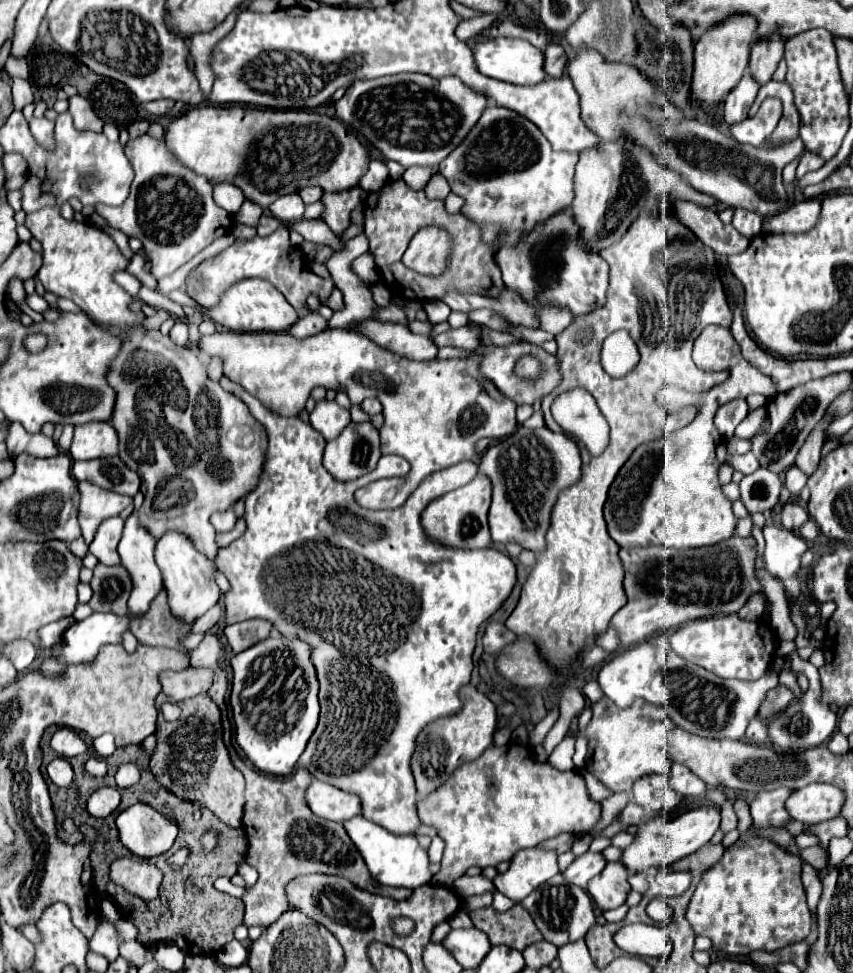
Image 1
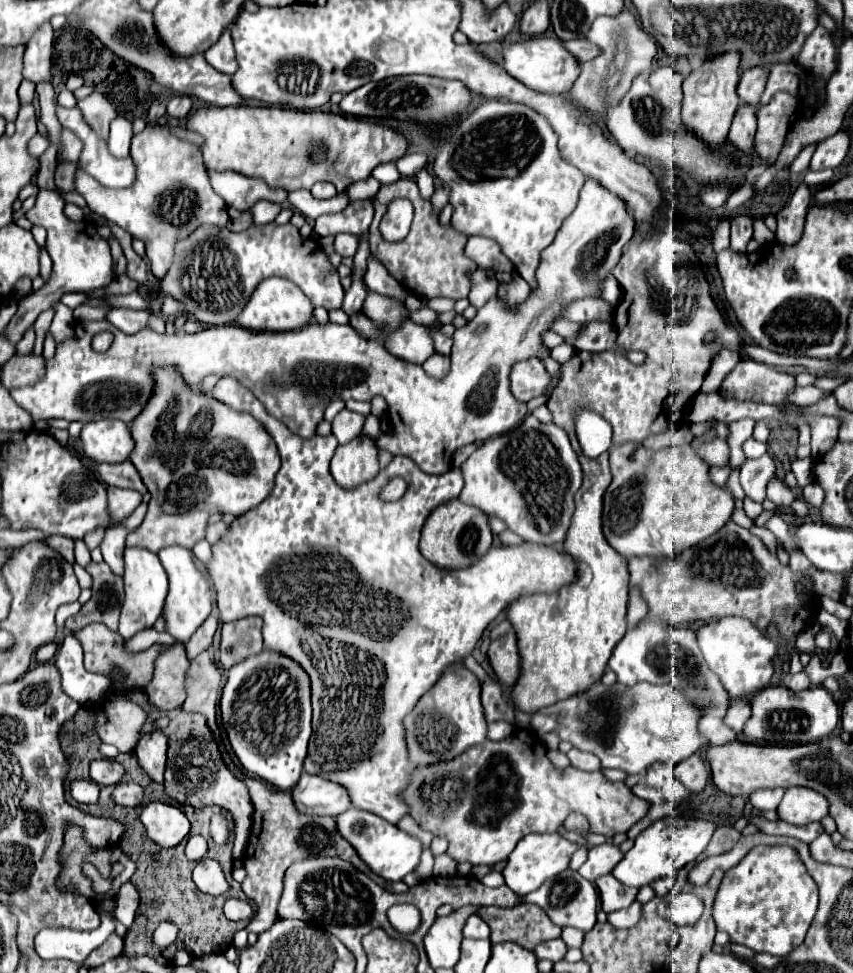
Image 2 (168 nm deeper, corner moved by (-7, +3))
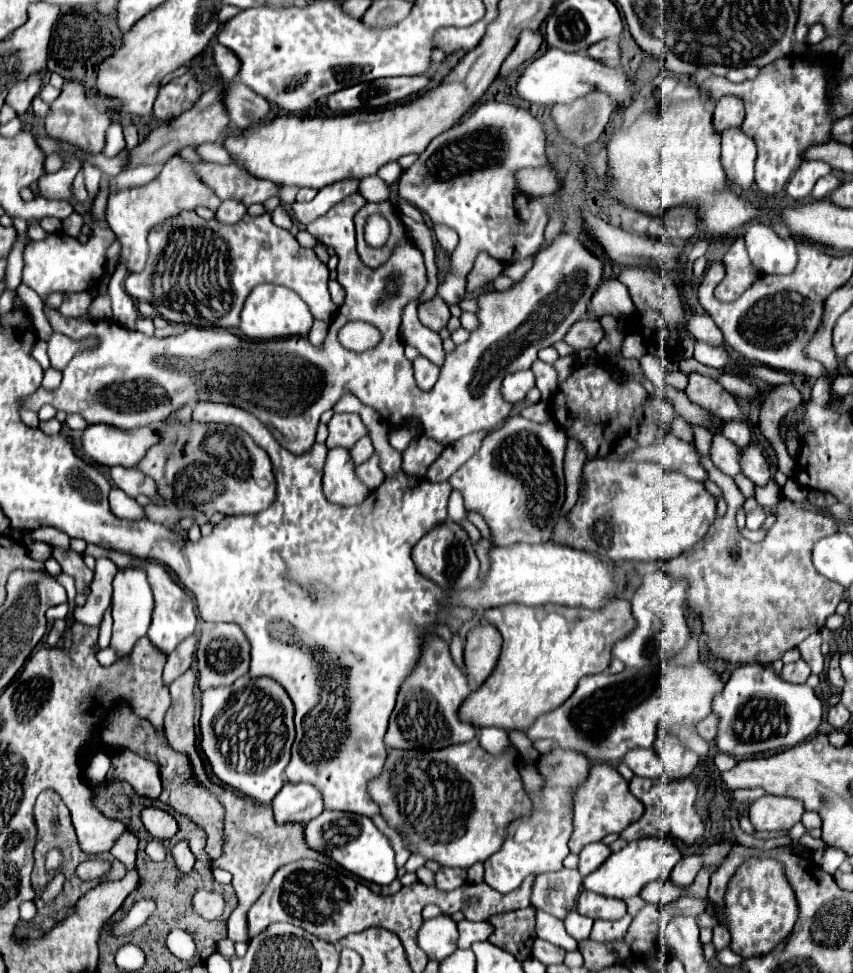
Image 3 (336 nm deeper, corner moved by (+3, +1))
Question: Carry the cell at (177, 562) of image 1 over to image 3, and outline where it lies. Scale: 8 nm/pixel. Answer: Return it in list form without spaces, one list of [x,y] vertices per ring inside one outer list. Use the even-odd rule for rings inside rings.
[[[148,561],[144,565],[146,573],[148,573],[148,579],[152,581],[152,591],[154,591],[154,613],[152,613],[152,623],[150,623],[150,629],[148,629],[148,639],[164,653],[170,653],[176,649],[176,645],[186,639],[188,635],[194,633],[196,629],[196,623],[198,623],[198,617],[196,617],[196,611],[194,611],[194,599],[188,591],[184,591],[174,579],[172,575],[168,573],[168,569],[158,563],[158,561]]]

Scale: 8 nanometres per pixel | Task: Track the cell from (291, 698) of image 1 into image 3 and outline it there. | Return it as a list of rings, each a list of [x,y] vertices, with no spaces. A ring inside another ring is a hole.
[[[242,675],[232,685],[212,687],[202,693],[200,715],[202,751],[212,765],[214,775],[228,787],[256,799],[258,803],[270,803],[284,785],[284,769],[290,761],[290,749],[294,743],[294,703],[286,689],[270,677]]]

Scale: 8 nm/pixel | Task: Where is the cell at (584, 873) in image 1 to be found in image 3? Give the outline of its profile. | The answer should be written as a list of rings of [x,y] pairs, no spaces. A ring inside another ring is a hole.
[[[590,843],[582,849],[580,853],[580,865],[578,865],[578,873],[582,877],[586,877],[588,873],[596,871],[608,857],[610,857],[610,847],[604,843]]]

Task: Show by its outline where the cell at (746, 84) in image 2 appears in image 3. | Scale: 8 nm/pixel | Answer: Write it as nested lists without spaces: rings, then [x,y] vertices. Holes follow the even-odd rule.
[[[736,95],[722,97],[714,109],[714,129],[722,133],[728,127],[738,127],[744,121],[744,101]]]

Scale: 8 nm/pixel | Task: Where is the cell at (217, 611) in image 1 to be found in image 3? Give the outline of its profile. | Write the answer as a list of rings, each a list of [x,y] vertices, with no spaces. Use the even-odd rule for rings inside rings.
[[[190,635],[168,655],[168,661],[164,667],[164,683],[166,685],[170,685],[178,675],[182,675],[186,669],[192,667],[196,649],[198,649],[198,637]]]

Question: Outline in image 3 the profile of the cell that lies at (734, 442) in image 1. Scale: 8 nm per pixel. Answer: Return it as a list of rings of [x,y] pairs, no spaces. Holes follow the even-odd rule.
[[[698,373],[688,375],[686,395],[692,403],[700,405],[702,409],[710,411],[712,415],[724,419],[724,421],[746,421],[748,417],[740,411],[736,397],[730,395],[716,379],[702,377]]]

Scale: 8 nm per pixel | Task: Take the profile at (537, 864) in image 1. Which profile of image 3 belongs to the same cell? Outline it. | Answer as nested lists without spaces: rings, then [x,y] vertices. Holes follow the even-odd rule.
[[[556,747],[548,755],[542,755],[538,759],[536,769],[546,779],[546,787],[540,793],[540,797],[530,797],[534,803],[534,809],[536,809],[534,815],[528,819],[514,821],[508,827],[508,837],[506,837],[502,849],[484,863],[484,867],[486,867],[484,881],[500,893],[514,891],[516,887],[520,887],[520,883],[528,875],[558,871],[562,867],[564,857],[570,853],[568,839],[572,833],[572,817],[568,813],[568,807],[572,803],[574,791],[586,781],[590,761],[586,757],[580,757],[578,753],[568,753],[560,747]],[[540,809],[548,809],[548,813],[542,813]]]

